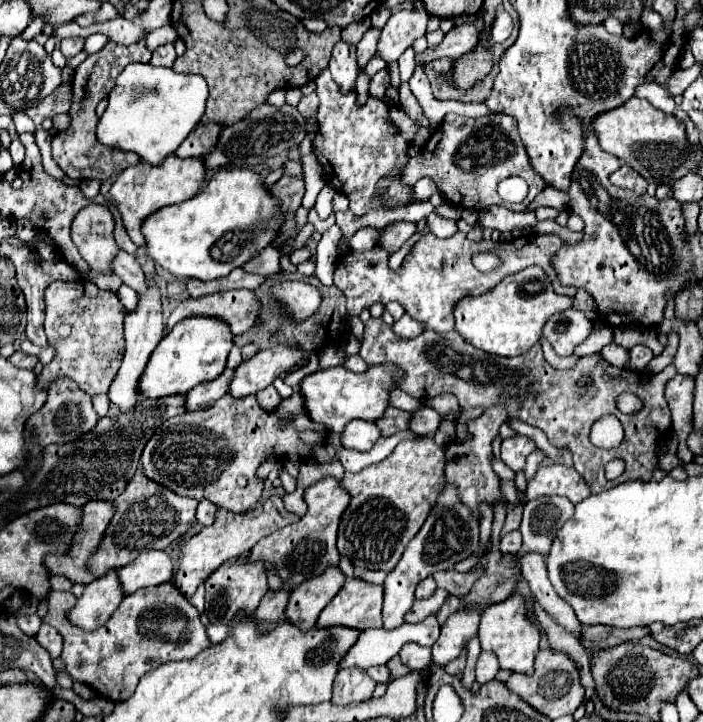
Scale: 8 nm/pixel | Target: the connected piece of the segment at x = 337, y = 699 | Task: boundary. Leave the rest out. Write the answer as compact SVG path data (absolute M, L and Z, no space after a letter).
M341 669L337 673L335 685L333 685L333 703L347 705L355 701L367 701L373 697L375 681L367 675L367 671L361 669Z

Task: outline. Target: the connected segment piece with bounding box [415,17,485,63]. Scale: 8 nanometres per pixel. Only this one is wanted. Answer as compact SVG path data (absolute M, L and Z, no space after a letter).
M477 17L475 21L465 23L461 27L453 27L445 35L445 39L439 47L427 49L423 55L417 55L415 59L423 61L423 63L429 63L433 59L443 59L443 57L445 59L459 59L459 57L463 57L465 53L473 51L479 45L483 29L485 29L483 27L483 17Z

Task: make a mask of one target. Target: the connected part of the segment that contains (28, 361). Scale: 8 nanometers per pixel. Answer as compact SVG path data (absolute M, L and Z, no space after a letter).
M13 353L11 357L9 357L9 361L15 365L15 367L19 367L19 369L29 369L29 371L33 371L33 367L37 365L37 357L29 357L29 355L23 355L23 353Z

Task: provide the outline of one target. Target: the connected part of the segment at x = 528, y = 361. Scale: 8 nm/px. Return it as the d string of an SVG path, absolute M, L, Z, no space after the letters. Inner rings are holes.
M369 319L365 323L363 347L359 355L369 365L379 365L383 361L391 361L399 365L407 373L405 381L401 383L401 389L411 397L425 399L441 393L453 393L465 411L475 407L489 409L501 401L503 391L519 389L519 395L511 397L505 403L509 417L517 417L529 425L539 427L547 435L551 445L571 451L575 469L583 475L583 479L591 487L591 493L607 491L629 479L649 481L651 471L655 467L657 439L669 429L671 423L671 409L665 399L665 385L677 373L673 365L649 377L643 373L635 373L631 369L613 367L607 361L603 361L599 355L589 355L579 361L579 367L559 371L545 361L541 343L535 343L531 351L523 355L499 357L475 349L457 331L445 335L435 331L425 331L415 339L401 339L393 333L393 329L383 319ZM583 375L589 375L593 379L593 389L587 393L581 393L577 389L577 379L581 379ZM621 393L635 393L639 399L645 401L643 407L633 415L621 413L617 409L617 397ZM605 413L615 413L625 427L623 445L609 451L597 449L589 443L591 425ZM611 459L623 459L625 471L621 477L607 481L605 467Z

